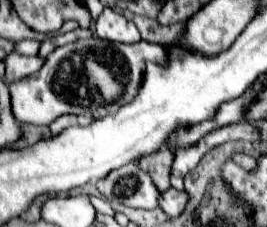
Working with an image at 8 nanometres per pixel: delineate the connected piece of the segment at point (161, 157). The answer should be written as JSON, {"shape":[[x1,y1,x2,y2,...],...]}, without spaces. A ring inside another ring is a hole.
{"shape":[[160,149,152,155,142,157,140,161,140,169,144,169,146,173,150,173,152,181,156,183,156,187,160,191,170,189,170,169,172,169,172,161,174,161,174,153,168,149]]}

